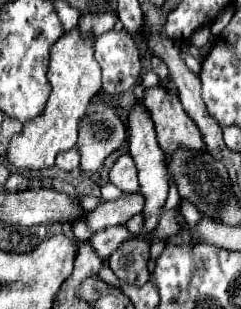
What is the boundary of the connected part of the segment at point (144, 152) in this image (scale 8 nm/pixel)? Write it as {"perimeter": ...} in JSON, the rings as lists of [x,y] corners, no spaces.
{"perimeter":[[[138,103],[132,107],[130,111],[130,155],[134,157],[136,161],[136,167],[138,167],[138,183],[140,183],[140,195],[144,195],[146,203],[144,203],[144,227],[140,231],[142,237],[150,235],[158,221],[160,221],[160,215],[164,211],[164,203],[166,203],[166,197],[168,197],[168,183],[170,183],[170,175],[168,175],[168,169],[166,169],[166,155],[164,151],[160,149],[158,141],[156,141],[156,129],[154,129],[154,123],[150,121],[150,115],[146,113],[146,109],[142,109]]]}

